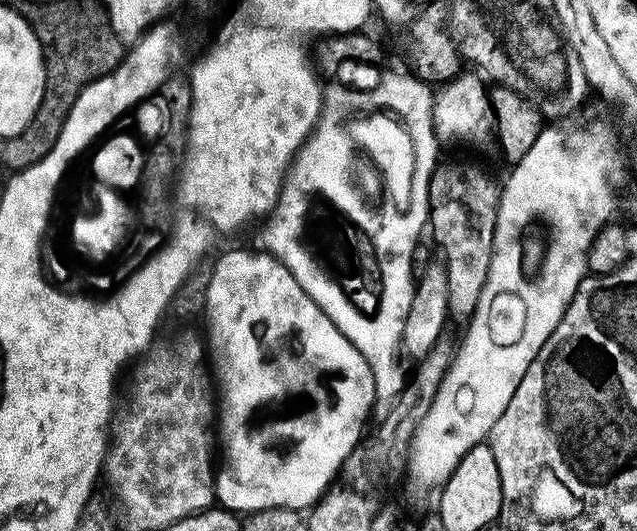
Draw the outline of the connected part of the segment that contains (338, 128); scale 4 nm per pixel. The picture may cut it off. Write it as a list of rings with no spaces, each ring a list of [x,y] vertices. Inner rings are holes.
[[[390,72],[390,73],[388,73],[388,74],[386,74],[386,75],[384,75],[384,76],[383,76],[383,77],[382,77],[382,78],[381,78],[381,79],[380,79],[380,80],[379,80],[379,82],[378,82],[378,84],[377,84],[377,85],[376,85],[376,86],[375,86],[375,87],[374,87],[374,88],[373,88],[373,89],[372,89],[372,90],[371,90],[371,91],[370,91],[370,90],[366,90],[366,91],[364,91],[364,92],[358,92],[358,91],[356,91],[356,90],[352,90],[352,89],[350,89],[350,88],[339,88],[339,86],[338,86],[338,85],[336,85],[336,84],[330,84],[330,85],[328,85],[328,83],[327,83],[327,84],[326,84],[326,85],[325,85],[325,86],[324,86],[324,87],[323,87],[323,90],[322,90],[322,91],[321,91],[321,111],[320,111],[320,117],[319,117],[319,119],[318,119],[318,120],[317,120],[317,125],[316,125],[316,127],[315,127],[315,129],[314,129],[314,131],[313,131],[313,133],[312,133],[312,134],[311,134],[311,136],[309,136],[309,137],[308,137],[308,138],[307,138],[307,139],[306,139],[306,140],[305,140],[305,144],[304,144],[304,145],[303,145],[303,147],[301,147],[301,148],[300,148],[300,149],[299,149],[299,151],[298,151],[298,152],[297,152],[297,153],[296,153],[296,157],[295,157],[295,159],[294,159],[294,160],[293,160],[293,162],[292,162],[292,164],[291,164],[291,166],[290,166],[290,171],[289,171],[289,173],[288,173],[288,175],[287,175],[287,177],[286,177],[286,179],[285,179],[285,181],[284,181],[284,187],[283,187],[283,189],[282,189],[282,191],[281,191],[281,194],[280,194],[280,201],[279,201],[279,202],[277,202],[277,204],[276,204],[276,207],[275,207],[275,209],[274,209],[274,211],[273,211],[273,212],[272,212],[272,213],[271,213],[271,216],[270,216],[270,219],[269,219],[269,220],[268,220],[268,221],[267,221],[267,223],[268,223],[268,222],[269,222],[269,224],[268,224],[268,229],[266,229],[266,230],[265,230],[265,232],[264,232],[264,244],[265,244],[265,246],[263,246],[263,247],[264,247],[264,248],[265,248],[265,249],[267,249],[267,251],[268,251],[268,252],[269,252],[269,253],[271,253],[271,254],[272,254],[272,256],[274,256],[274,257],[276,257],[276,259],[277,259],[277,260],[280,260],[280,261],[281,261],[281,263],[283,263],[283,264],[284,264],[284,265],[285,265],[285,267],[287,267],[287,268],[288,268],[288,269],[289,269],[289,270],[290,270],[290,274],[291,274],[291,275],[292,275],[292,277],[294,277],[294,278],[295,278],[295,280],[296,280],[296,281],[298,281],[298,282],[299,282],[299,283],[300,283],[300,285],[301,285],[301,286],[302,286],[302,290],[303,290],[303,291],[304,291],[304,292],[305,292],[305,294],[306,294],[306,295],[307,295],[307,296],[308,296],[308,297],[309,297],[309,298],[310,298],[310,299],[312,299],[312,301],[314,301],[314,303],[315,303],[315,304],[317,304],[317,306],[319,306],[319,308],[320,308],[320,309],[321,309],[321,310],[323,310],[323,311],[324,311],[324,313],[325,313],[325,314],[327,314],[327,315],[328,315],[328,317],[329,317],[329,318],[330,318],[330,322],[334,322],[334,326],[335,326],[335,327],[336,327],[336,328],[337,328],[337,329],[338,329],[338,331],[339,331],[339,332],[340,332],[340,333],[342,333],[342,334],[343,334],[343,335],[344,335],[344,336],[345,336],[345,338],[346,338],[346,339],[347,339],[347,340],[349,340],[349,341],[350,341],[350,343],[352,343],[352,345],[353,345],[353,346],[354,346],[354,347],[355,347],[355,348],[356,348],[356,349],[357,349],[357,350],[358,350],[358,354],[362,354],[362,358],[366,358],[366,362],[367,362],[367,363],[368,363],[368,365],[369,365],[369,366],[370,366],[370,370],[371,370],[371,371],[372,371],[372,373],[373,373],[373,374],[374,374],[374,386],[375,386],[375,387],[376,387],[376,404],[377,404],[377,405],[380,405],[380,406],[382,406],[382,404],[384,404],[384,405],[383,405],[383,406],[388,406],[388,405],[391,405],[391,404],[392,404],[392,403],[393,403],[393,401],[395,401],[395,399],[396,399],[396,397],[397,397],[397,396],[399,396],[399,395],[400,395],[400,393],[401,393],[401,392],[402,392],[402,391],[403,391],[403,388],[404,388],[404,387],[405,387],[405,384],[406,384],[406,372],[405,372],[405,376],[404,376],[404,372],[403,372],[403,370],[402,370],[402,369],[400,369],[400,356],[401,356],[401,357],[402,357],[402,341],[403,341],[403,338],[404,338],[404,329],[403,329],[403,328],[402,328],[402,327],[401,327],[401,320],[402,320],[402,319],[404,319],[404,314],[405,314],[405,309],[406,309],[406,308],[410,308],[410,302],[411,302],[411,301],[412,301],[412,293],[413,293],[413,291],[414,291],[414,277],[413,277],[413,275],[412,275],[412,272],[411,272],[411,268],[410,268],[410,262],[411,262],[411,250],[413,250],[413,249],[414,249],[414,246],[415,246],[415,244],[416,244],[416,242],[417,242],[417,241],[418,241],[418,235],[416,235],[416,232],[420,232],[420,231],[422,231],[422,230],[423,230],[423,228],[424,228],[424,231],[425,231],[425,228],[426,228],[426,225],[427,225],[427,224],[428,224],[428,212],[429,212],[429,180],[430,180],[430,178],[431,178],[431,177],[432,177],[432,168],[431,168],[431,167],[430,167],[430,166],[429,166],[429,165],[427,165],[427,166],[426,166],[426,158],[425,158],[425,156],[434,156],[434,155],[436,155],[436,154],[437,154],[437,152],[438,152],[438,150],[440,150],[440,143],[439,143],[439,140],[438,140],[438,139],[437,139],[437,137],[436,137],[436,130],[435,130],[435,128],[434,128],[434,126],[433,126],[433,116],[432,116],[432,106],[433,106],[433,103],[434,103],[434,92],[433,92],[433,89],[432,89],[432,88],[431,88],[431,87],[430,87],[430,86],[429,86],[429,85],[427,85],[427,84],[426,84],[426,83],[425,83],[425,82],[424,82],[424,81],[423,81],[423,80],[418,80],[418,79],[415,79],[415,78],[413,78],[413,77],[412,77],[412,76],[411,76],[411,75],[410,75],[410,74],[409,74],[409,73],[408,73],[408,75],[406,75],[406,74],[398,74],[398,73],[396,73],[396,72]],[[387,110],[391,110],[391,113],[392,113],[392,114],[393,114],[393,115],[396,115],[396,116],[397,116],[397,117],[398,117],[398,118],[399,118],[399,119],[400,119],[400,120],[401,120],[401,122],[402,122],[402,124],[403,124],[403,125],[404,125],[404,127],[406,127],[406,129],[407,129],[407,131],[408,131],[408,132],[409,132],[409,136],[410,136],[410,138],[411,138],[411,142],[412,142],[412,144],[413,144],[413,150],[414,150],[414,155],[415,155],[415,159],[414,159],[414,163],[413,163],[413,175],[412,175],[412,180],[411,180],[411,182],[412,182],[412,192],[411,192],[411,198],[410,198],[410,206],[409,206],[409,208],[407,208],[407,210],[406,210],[406,212],[405,212],[405,213],[403,213],[403,212],[397,212],[397,211],[393,211],[393,212],[392,212],[392,213],[391,213],[391,215],[392,215],[392,216],[384,216],[384,217],[380,217],[380,216],[379,216],[379,214],[378,214],[378,213],[376,213],[376,212],[375,212],[375,210],[374,210],[374,209],[372,209],[372,208],[360,208],[360,209],[358,209],[358,210],[357,210],[357,212],[356,212],[356,220],[354,220],[354,224],[355,224],[355,227],[357,227],[357,228],[359,228],[359,229],[360,229],[360,230],[362,230],[362,231],[365,231],[365,232],[366,232],[366,234],[370,234],[370,235],[371,235],[371,236],[372,236],[372,237],[373,237],[373,238],[374,238],[374,240],[375,240],[375,242],[376,242],[376,244],[377,244],[377,245],[376,245],[376,252],[377,252],[377,255],[378,255],[378,256],[379,256],[379,257],[381,257],[381,258],[382,258],[382,263],[383,263],[383,269],[384,269],[384,271],[385,271],[385,285],[384,285],[384,286],[383,286],[383,287],[382,287],[382,288],[381,288],[381,289],[379,289],[379,292],[378,292],[378,296],[380,296],[380,305],[378,305],[378,306],[377,306],[377,308],[376,308],[376,313],[374,313],[374,314],[373,314],[373,316],[366,316],[366,315],[365,315],[365,314],[364,314],[364,313],[362,313],[362,312],[359,312],[359,310],[358,310],[358,308],[359,308],[359,307],[357,307],[357,305],[356,305],[356,304],[355,304],[355,303],[353,303],[353,304],[346,304],[346,302],[344,302],[344,294],[354,294],[354,290],[346,290],[346,288],[342,288],[342,286],[330,286],[330,284],[326,284],[326,282],[324,282],[324,280],[322,280],[322,278],[320,278],[320,276],[318,276],[318,274],[316,274],[316,272],[314,272],[314,268],[312,268],[312,266],[310,266],[310,262],[308,262],[308,260],[306,260],[306,258],[308,258],[308,256],[306,256],[306,254],[304,254],[304,252],[302,252],[302,250],[294,250],[294,246],[292,246],[292,242],[294,242],[294,238],[292,238],[292,230],[296,230],[296,232],[298,232],[298,224],[300,224],[300,212],[302,212],[302,210],[306,210],[306,220],[307,220],[307,222],[308,222],[308,228],[310,228],[310,226],[314,226],[314,228],[336,228],[336,227],[337,227],[337,226],[339,226],[339,225],[340,225],[340,224],[341,224],[341,221],[344,221],[344,222],[348,222],[348,221],[351,221],[351,220],[348,220],[348,219],[350,219],[350,218],[351,218],[351,216],[352,216],[352,186],[353,186],[353,190],[354,190],[354,182],[353,182],[353,180],[354,180],[354,172],[353,172],[353,174],[352,174],[352,172],[351,172],[351,169],[352,169],[352,168],[353,168],[353,166],[354,166],[354,154],[355,154],[355,152],[356,152],[356,150],[355,150],[355,147],[354,147],[354,145],[353,145],[353,142],[352,142],[352,141],[351,141],[351,139],[350,139],[350,136],[349,136],[349,134],[348,134],[348,131],[347,131],[347,125],[346,125],[346,120],[345,120],[345,118],[344,118],[344,119],[343,119],[343,118],[342,118],[342,114],[348,114],[348,113],[350,113],[350,112],[354,112],[354,113],[350,113],[350,114],[348,114],[348,115],[351,115],[351,114],[368,114],[368,113],[371,113],[371,112],[374,112],[374,111],[376,111],[376,112],[378,112],[378,111],[380,111],[380,112],[384,112],[384,111],[387,111]],[[320,196],[322,196],[322,197],[324,197],[324,198],[326,198],[326,199],[327,199],[327,200],[328,200],[328,201],[329,201],[329,202],[330,202],[330,203],[332,203],[332,208],[333,208],[333,210],[334,210],[334,211],[336,211],[336,212],[337,212],[337,214],[338,214],[338,215],[340,215],[340,216],[341,216],[341,217],[340,217],[340,216],[337,216],[337,217],[339,217],[339,219],[340,219],[340,220],[341,220],[341,221],[340,221],[340,220],[339,220],[339,219],[336,219],[336,218],[325,218],[325,217],[324,217],[324,216],[320,216],[320,215],[322,215],[322,214],[323,214],[323,212],[324,212],[324,208],[323,208],[323,206],[322,206],[322,205],[320,205]]]

